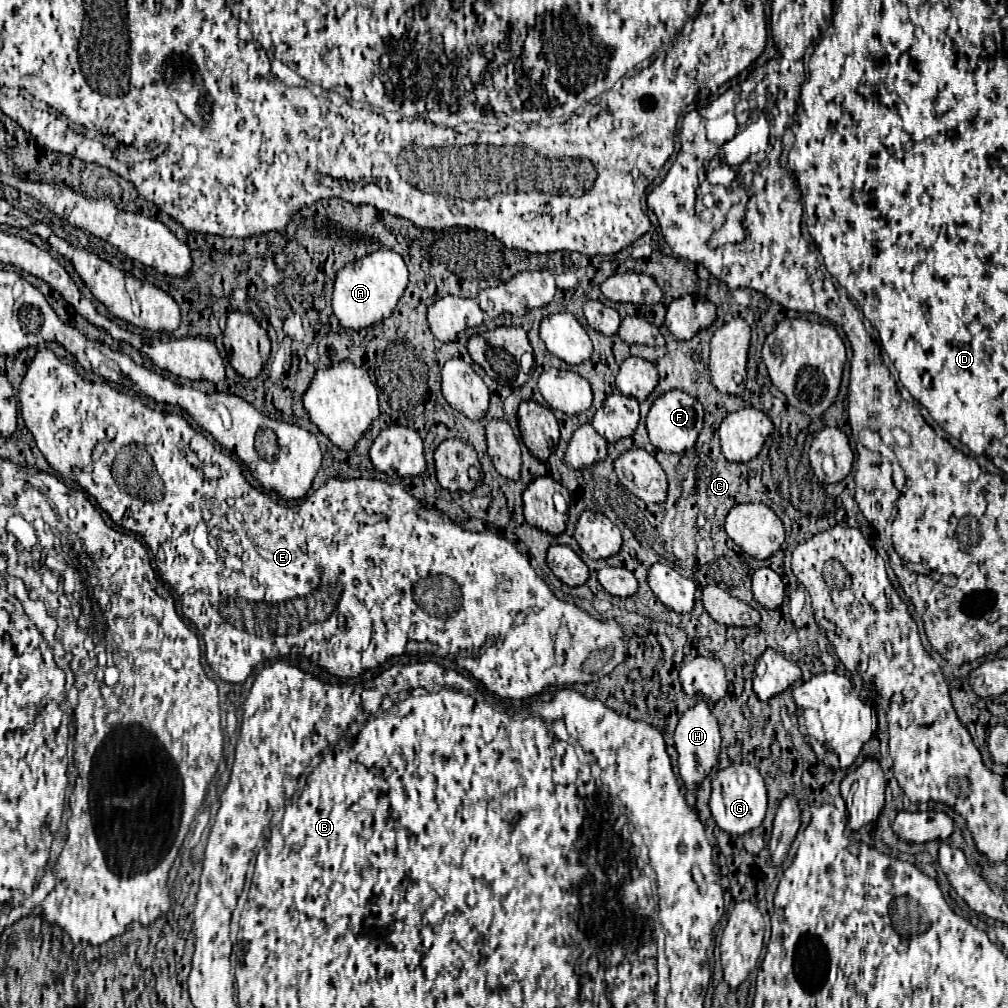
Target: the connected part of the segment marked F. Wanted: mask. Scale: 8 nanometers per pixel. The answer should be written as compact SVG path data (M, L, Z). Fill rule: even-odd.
M669 390L663 396L659 396L653 402L647 416L647 432L651 444L661 452L683 452L687 448L693 448L701 428L703 428L703 406L683 390Z

